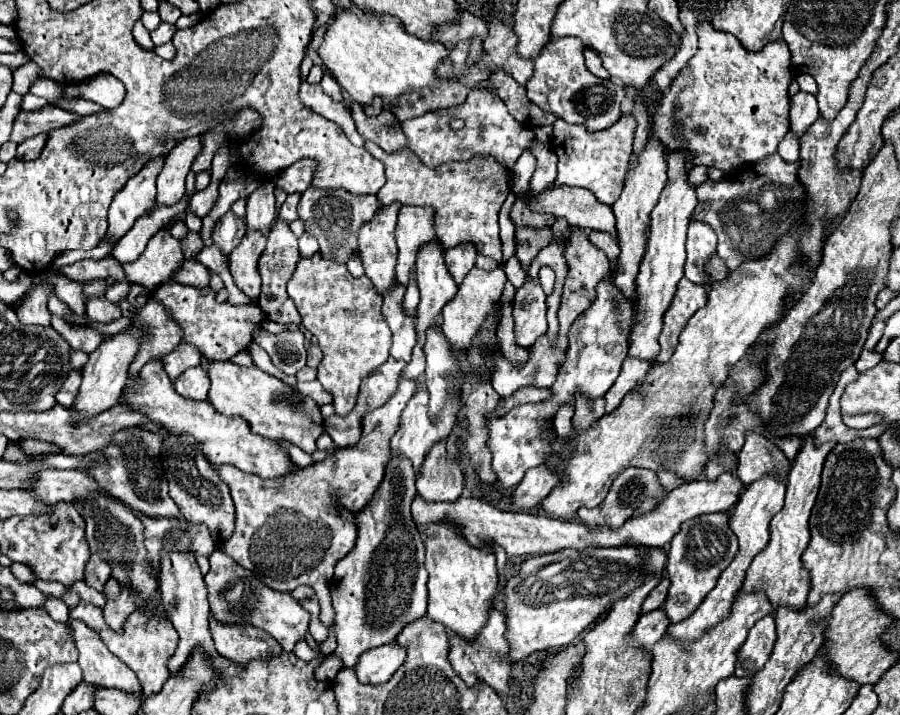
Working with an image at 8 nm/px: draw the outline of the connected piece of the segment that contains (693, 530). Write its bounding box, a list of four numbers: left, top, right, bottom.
[662,514,738,622]

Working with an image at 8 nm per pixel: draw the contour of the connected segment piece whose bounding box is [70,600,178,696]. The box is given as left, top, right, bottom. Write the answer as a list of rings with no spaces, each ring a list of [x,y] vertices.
[[[80,600],[78,606],[74,606],[70,610],[70,616],[86,622],[90,628],[94,628],[100,634],[100,638],[104,640],[104,644],[108,646],[108,650],[112,654],[116,654],[118,658],[122,658],[136,672],[136,676],[138,676],[138,680],[140,680],[142,690],[144,690],[146,696],[158,692],[164,686],[164,682],[170,676],[166,664],[168,664],[170,656],[174,654],[174,650],[178,646],[178,634],[172,628],[172,624],[154,624],[154,620],[146,620],[144,616],[138,616],[138,612],[132,612],[128,616],[126,624],[124,624],[124,632],[122,634],[116,634],[116,632],[112,632],[106,626],[104,616],[102,616],[102,610],[96,608],[90,602],[84,602],[84,600]]]

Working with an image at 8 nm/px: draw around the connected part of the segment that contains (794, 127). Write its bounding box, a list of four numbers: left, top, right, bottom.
[790,92,818,136]

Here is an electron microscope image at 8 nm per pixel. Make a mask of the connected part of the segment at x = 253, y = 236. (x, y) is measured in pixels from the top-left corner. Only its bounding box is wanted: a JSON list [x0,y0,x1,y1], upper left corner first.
[228,230,266,298]

